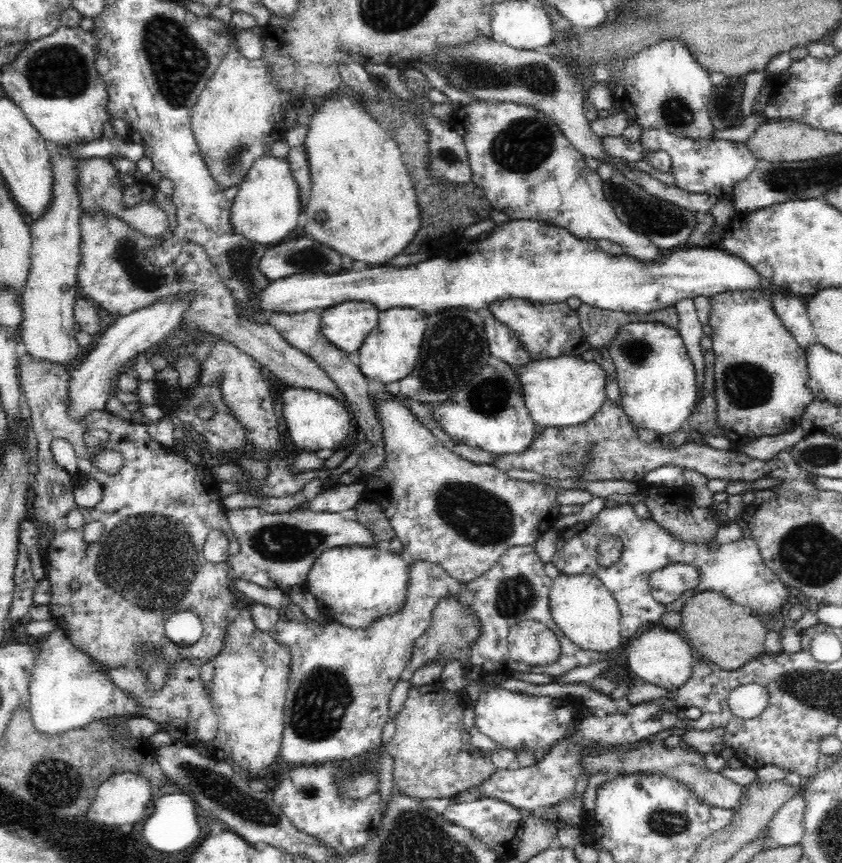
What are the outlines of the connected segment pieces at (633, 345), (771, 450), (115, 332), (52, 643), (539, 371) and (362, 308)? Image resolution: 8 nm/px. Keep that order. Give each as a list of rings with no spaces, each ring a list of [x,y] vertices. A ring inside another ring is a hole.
[[[630,322],[622,326],[608,348],[616,367],[616,383],[621,394],[621,407],[629,421],[637,428],[653,430],[658,436],[670,435],[685,426],[687,418],[698,400],[698,385],[694,376],[694,364],[688,355],[678,329],[661,322]]]
[[[797,423],[782,434],[754,439],[747,444],[745,443],[738,451],[757,458],[760,462],[770,460],[782,449],[791,447],[805,437],[802,427]]]
[[[166,297],[130,314],[121,316],[112,324],[97,344],[76,369],[70,371],[70,386],[67,395],[67,416],[72,421],[84,421],[90,412],[104,411],[106,401],[111,396],[112,380],[122,365],[132,363],[140,353],[156,349],[181,323],[183,311],[186,310],[186,297]]]
[[[61,627],[40,642],[29,687],[29,708],[34,728],[40,734],[64,734],[103,719],[123,719],[138,714],[139,703],[108,678],[108,666],[74,646]]]
[[[562,355],[556,358],[531,360],[517,368],[521,393],[532,420],[539,428],[581,425],[608,399],[606,385],[610,378],[594,361],[583,361],[580,355]]]
[[[340,302],[322,310],[322,335],[328,343],[344,352],[358,352],[368,334],[377,326],[380,312],[377,306],[369,302]]]

